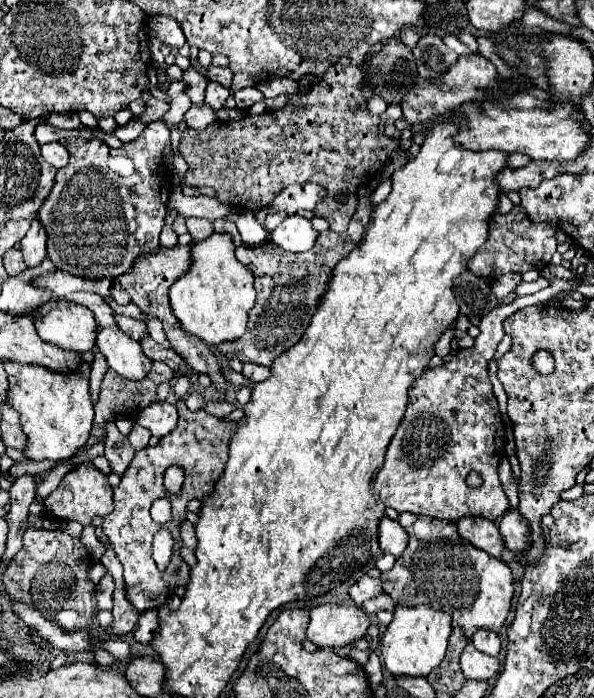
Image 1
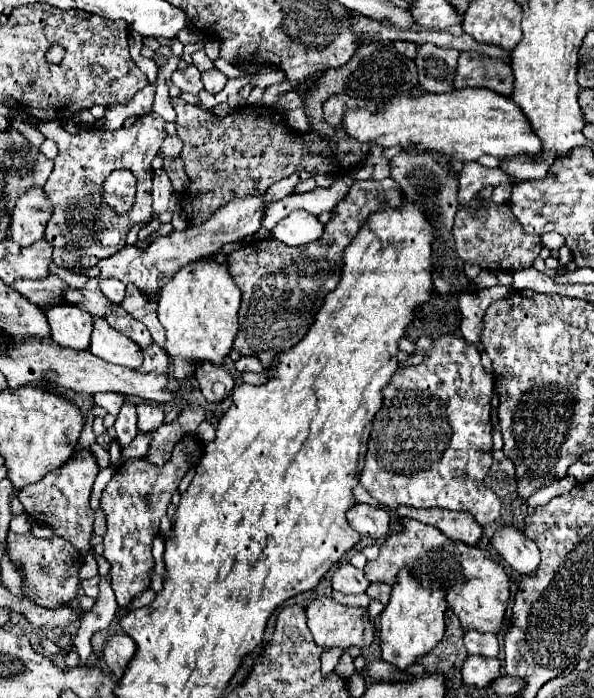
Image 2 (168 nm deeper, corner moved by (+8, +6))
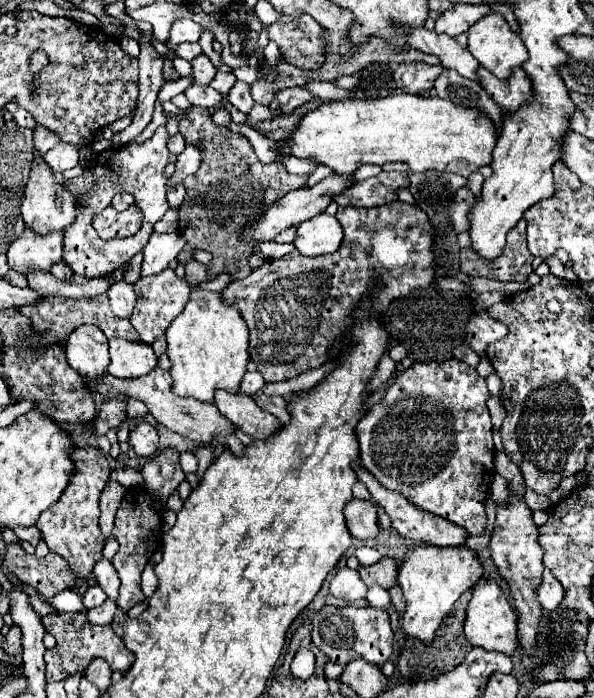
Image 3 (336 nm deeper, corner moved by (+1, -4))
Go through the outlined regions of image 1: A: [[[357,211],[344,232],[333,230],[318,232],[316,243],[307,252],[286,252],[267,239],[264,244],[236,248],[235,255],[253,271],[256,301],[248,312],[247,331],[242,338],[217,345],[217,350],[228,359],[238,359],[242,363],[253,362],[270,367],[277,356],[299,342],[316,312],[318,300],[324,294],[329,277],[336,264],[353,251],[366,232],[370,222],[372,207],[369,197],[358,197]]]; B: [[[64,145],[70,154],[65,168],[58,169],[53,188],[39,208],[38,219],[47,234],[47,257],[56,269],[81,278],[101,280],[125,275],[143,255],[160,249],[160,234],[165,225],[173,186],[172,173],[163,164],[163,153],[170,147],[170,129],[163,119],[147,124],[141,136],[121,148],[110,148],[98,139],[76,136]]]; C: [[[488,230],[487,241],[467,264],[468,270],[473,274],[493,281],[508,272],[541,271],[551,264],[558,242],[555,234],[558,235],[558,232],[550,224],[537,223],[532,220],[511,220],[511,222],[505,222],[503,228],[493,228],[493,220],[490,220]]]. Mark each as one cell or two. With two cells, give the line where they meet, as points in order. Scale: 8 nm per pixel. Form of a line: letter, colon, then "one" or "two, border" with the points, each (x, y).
A: one
B: one
C: one

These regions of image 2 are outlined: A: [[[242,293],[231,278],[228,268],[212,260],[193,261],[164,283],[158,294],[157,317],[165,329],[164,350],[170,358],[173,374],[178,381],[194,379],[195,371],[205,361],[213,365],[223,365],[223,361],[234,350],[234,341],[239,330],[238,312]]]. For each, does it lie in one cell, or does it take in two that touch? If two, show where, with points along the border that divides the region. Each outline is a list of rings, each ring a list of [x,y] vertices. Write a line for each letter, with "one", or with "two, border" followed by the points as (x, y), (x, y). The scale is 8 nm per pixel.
A: one

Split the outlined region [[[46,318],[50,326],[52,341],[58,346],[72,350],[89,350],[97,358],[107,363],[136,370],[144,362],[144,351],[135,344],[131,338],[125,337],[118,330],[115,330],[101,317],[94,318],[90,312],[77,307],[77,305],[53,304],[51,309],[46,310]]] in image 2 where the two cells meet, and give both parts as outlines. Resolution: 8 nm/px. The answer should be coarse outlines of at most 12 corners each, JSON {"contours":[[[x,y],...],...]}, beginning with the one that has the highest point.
{"contours":[[[77,305],[46,310],[52,341],[88,350],[94,317]],[[101,317],[88,350],[107,363],[136,370],[144,351]]]}

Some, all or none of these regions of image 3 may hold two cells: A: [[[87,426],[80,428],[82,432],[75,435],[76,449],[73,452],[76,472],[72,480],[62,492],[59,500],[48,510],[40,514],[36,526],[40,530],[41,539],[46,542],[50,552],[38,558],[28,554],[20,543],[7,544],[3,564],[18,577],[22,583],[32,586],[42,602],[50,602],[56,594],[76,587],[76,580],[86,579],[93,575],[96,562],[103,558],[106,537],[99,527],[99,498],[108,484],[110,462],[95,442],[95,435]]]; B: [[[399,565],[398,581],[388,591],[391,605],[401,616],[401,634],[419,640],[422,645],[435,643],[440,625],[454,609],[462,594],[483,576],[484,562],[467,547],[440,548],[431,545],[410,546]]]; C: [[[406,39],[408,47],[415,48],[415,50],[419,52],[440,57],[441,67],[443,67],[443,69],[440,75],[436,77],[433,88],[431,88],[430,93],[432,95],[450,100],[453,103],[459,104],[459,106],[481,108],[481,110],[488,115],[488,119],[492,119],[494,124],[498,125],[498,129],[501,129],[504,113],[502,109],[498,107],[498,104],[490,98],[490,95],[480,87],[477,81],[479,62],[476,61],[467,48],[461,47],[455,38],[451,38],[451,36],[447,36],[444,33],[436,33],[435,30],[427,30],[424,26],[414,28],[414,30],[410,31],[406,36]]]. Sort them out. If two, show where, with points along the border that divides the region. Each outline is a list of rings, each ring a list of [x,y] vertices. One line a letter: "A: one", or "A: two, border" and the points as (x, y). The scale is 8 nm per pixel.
A: two, border (50, 552), (57, 553), (78, 577)
B: two, border (397, 582), (404, 601), (401, 616)
C: two, border (443, 68), (451, 67), (466, 78), (476, 81)

